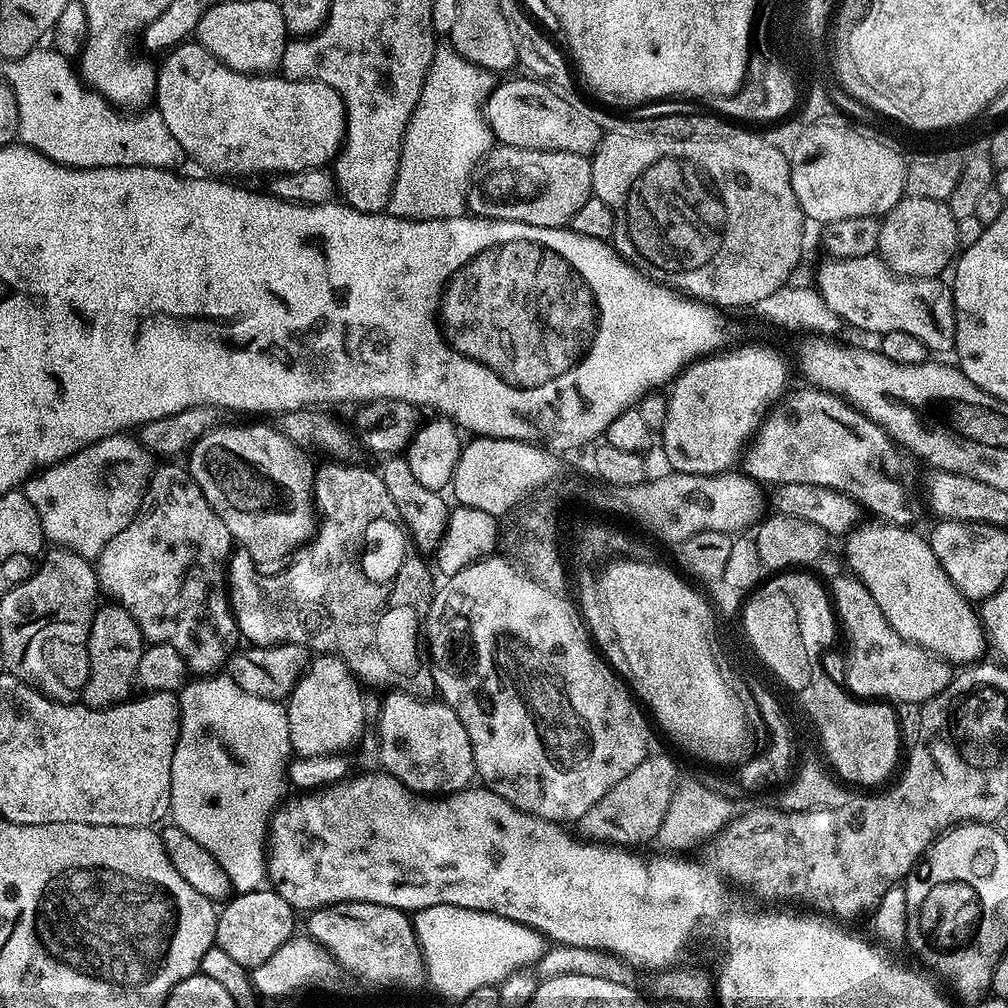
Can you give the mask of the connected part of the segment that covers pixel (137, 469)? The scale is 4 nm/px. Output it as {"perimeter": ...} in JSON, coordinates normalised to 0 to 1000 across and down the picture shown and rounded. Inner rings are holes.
{"perimeter":[[[120,431],[101,435],[60,460],[31,472],[22,487],[30,502],[38,506],[45,537],[94,557],[105,538],[133,518],[153,467],[151,456],[152,449],[134,432]]]}

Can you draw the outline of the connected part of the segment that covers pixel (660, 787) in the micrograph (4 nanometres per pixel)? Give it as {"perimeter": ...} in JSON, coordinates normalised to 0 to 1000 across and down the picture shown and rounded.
{"perimeter":[[[645,748],[637,757],[629,764],[625,764],[625,768],[621,768],[621,772],[617,772],[617,776],[613,776],[613,780],[609,780],[601,788],[597,788],[597,792],[593,792],[593,796],[589,796],[589,800],[585,800],[585,804],[581,804],[581,808],[577,808],[577,812],[573,815],[573,821],[575,821],[576,830],[579,831],[593,831],[589,829],[596,829],[596,834],[602,835],[607,839],[631,839],[627,837],[647,837],[650,834],[652,827],[654,827],[654,820],[657,819],[657,815],[661,810],[661,804],[666,800],[667,789],[669,787],[669,779],[671,774],[671,758],[663,750],[651,750],[651,748]]]}

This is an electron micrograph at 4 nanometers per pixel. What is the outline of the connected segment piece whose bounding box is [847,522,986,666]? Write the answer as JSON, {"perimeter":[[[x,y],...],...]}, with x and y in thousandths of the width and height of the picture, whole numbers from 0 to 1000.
{"perimeter":[[[880,519],[873,522],[854,523],[841,536],[841,560],[844,570],[851,572],[863,585],[867,597],[871,597],[871,605],[879,609],[879,617],[895,629],[904,639],[910,639],[927,651],[939,655],[945,661],[964,661],[973,654],[972,651],[978,644],[978,632],[976,620],[972,618],[972,612],[965,596],[957,593],[942,577],[938,565],[927,554],[927,546],[920,535],[917,536],[909,528],[904,528],[904,523],[892,520]]]}

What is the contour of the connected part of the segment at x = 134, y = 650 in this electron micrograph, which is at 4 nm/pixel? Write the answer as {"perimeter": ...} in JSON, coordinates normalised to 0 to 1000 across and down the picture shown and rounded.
{"perimeter":[[[107,597],[96,602],[91,609],[91,620],[87,630],[87,676],[83,682],[82,697],[89,702],[112,702],[114,698],[121,698],[128,693],[130,683],[135,679],[137,653],[141,653],[145,642],[143,630],[126,606],[113,597]]]}

